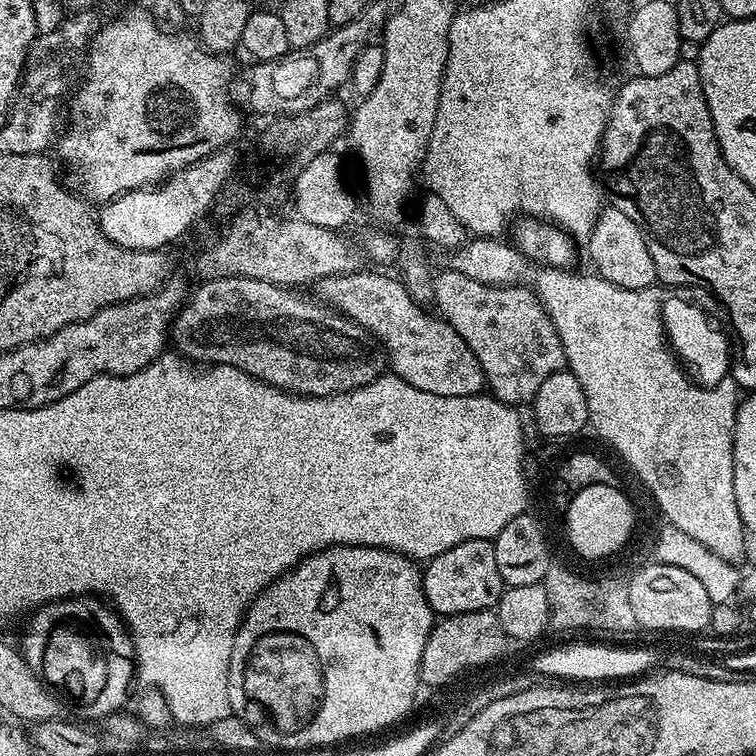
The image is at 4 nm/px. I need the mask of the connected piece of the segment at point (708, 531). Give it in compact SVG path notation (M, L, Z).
M500 238L469 239L462 247L451 249L447 253L447 267L458 274L466 274L466 278L470 278L474 282L482 282L489 286L523 286L536 295L536 299L539 300L548 317L554 322L554 330L558 330L558 338L562 342L567 371L572 372L574 378L578 378L578 382L586 394L588 418L591 427L593 429L596 427L597 434L636 471L637 478L648 487L649 494L656 499L656 504L660 507L661 514L668 519L665 521L671 527L682 530L682 534L690 534L690 538L694 538L697 542L702 542L702 546L706 546L706 550L714 550L714 554L718 554L718 558L740 562L740 559L744 556L746 529L742 518L738 514L738 502L734 498L734 426L736 425L736 410L738 407L738 389L734 381L731 378L727 378L718 382L713 388L706 388L701 387L700 384L693 382L691 379L688 381L680 373L681 365L678 363L664 331L663 318L661 316L662 293L660 294L659 287L626 290L622 286L614 286L610 282L606 282L601 276L595 274L579 276L576 270L546 268L532 263L531 260L521 255L511 243L505 242L503 244L502 241L503 239Z

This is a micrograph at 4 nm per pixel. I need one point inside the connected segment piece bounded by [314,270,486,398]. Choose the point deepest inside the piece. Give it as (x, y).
(424, 350)

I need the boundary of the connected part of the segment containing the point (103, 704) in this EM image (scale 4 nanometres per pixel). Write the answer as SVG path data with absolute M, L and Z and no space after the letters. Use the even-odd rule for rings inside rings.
M95 595L70 596L67 600L53 600L31 613L32 621L24 632L22 655L32 671L53 689L64 688L68 700L88 720L115 716L128 700L128 687L134 680L134 649L132 638L119 612L111 603Z

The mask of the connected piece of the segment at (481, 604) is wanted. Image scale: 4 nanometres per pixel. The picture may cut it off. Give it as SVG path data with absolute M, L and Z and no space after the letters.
M492 540L458 542L458 546L427 561L422 575L426 602L432 607L433 613L441 617L495 609L506 587L498 572Z

